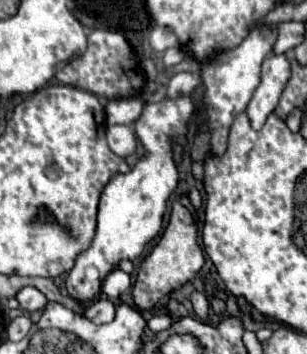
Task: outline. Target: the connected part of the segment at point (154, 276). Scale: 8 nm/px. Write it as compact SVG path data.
M177 199L173 201L173 209L171 209L171 219L167 229L163 231L163 237L159 239L159 243L149 251L149 255L145 255L145 259L141 261L139 267L139 275L133 287L133 299L139 307L143 309L153 309L155 303L171 293L173 289L179 289L181 285L189 283L191 279L195 279L195 275L199 273L199 269L205 265L205 255L197 243L197 223L193 213Z

